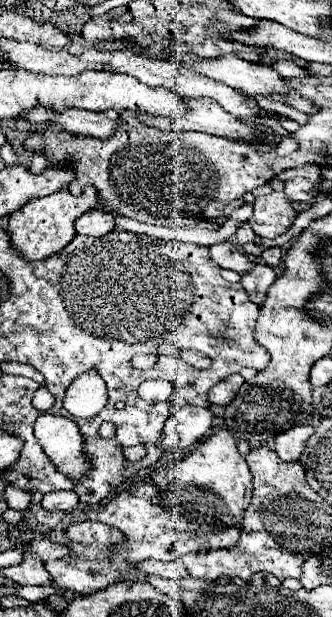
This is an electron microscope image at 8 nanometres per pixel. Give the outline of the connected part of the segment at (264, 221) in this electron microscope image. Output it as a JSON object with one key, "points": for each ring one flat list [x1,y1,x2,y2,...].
{"points":[[272,192,266,196,258,196,254,202,254,214,248,220,256,236,276,238,284,234,296,218,296,210,286,200,284,192]]}

